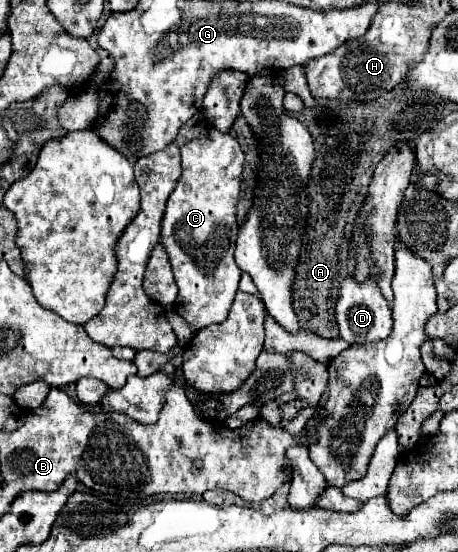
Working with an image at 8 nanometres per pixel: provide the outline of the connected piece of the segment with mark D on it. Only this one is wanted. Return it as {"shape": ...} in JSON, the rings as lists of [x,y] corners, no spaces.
{"shape":[[[347,278],[341,286],[341,294],[339,294],[335,312],[337,312],[337,324],[341,330],[341,338],[349,346],[371,344],[371,342],[387,338],[391,332],[391,308],[387,304],[387,300],[381,296],[377,284],[371,280],[365,284],[359,284],[353,278]]]}

